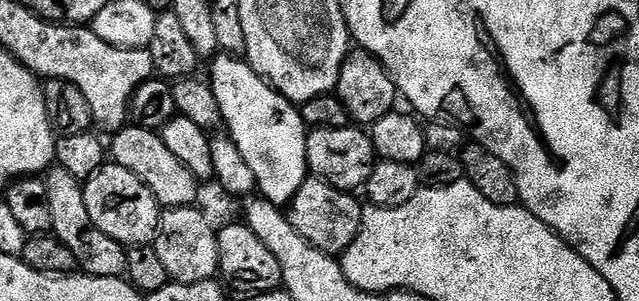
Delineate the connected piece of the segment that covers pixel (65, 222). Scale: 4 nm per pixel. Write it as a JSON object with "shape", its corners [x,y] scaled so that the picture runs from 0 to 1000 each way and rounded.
{"shape":[[[83,551],[72,575],[72,608],[78,645],[78,724],[81,728],[81,771],[88,794],[103,817],[110,817],[119,860],[119,887],[133,917],[153,924],[192,920],[197,907],[197,857],[200,824],[178,791],[160,777],[153,751],[147,751],[139,704],[135,698],[135,658],[128,601],[116,591],[110,565]]]}

